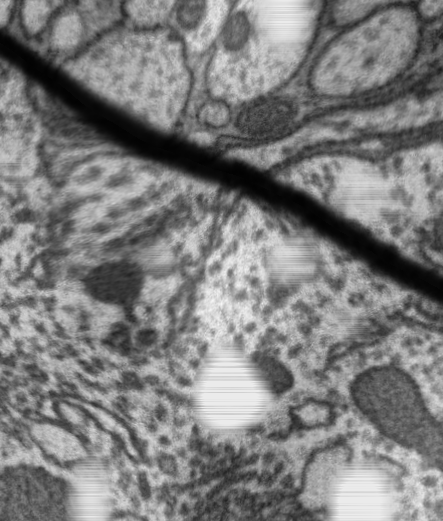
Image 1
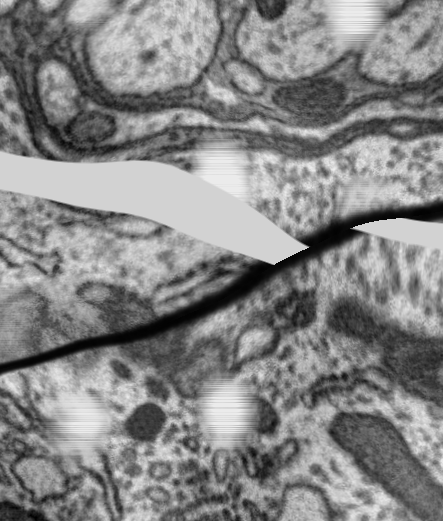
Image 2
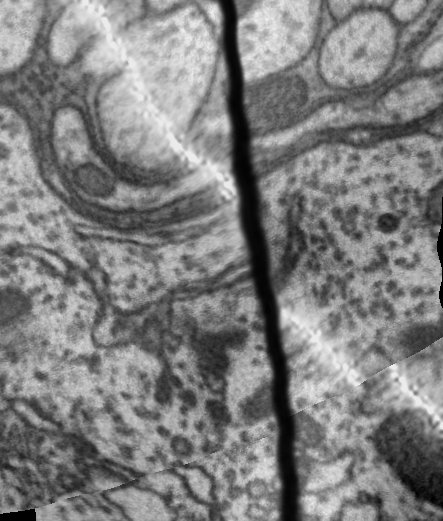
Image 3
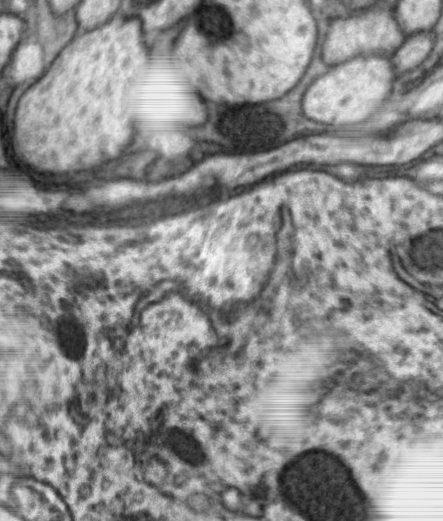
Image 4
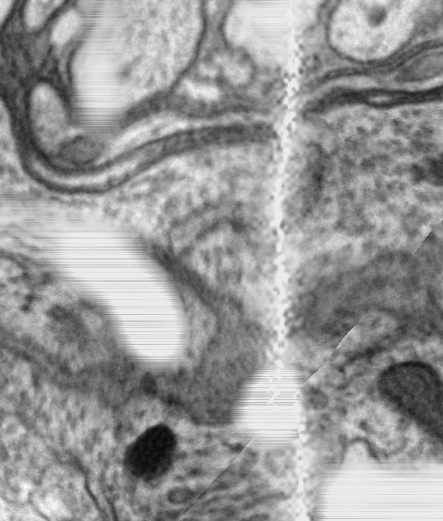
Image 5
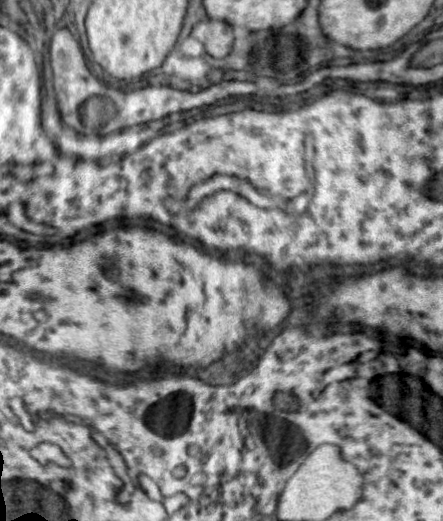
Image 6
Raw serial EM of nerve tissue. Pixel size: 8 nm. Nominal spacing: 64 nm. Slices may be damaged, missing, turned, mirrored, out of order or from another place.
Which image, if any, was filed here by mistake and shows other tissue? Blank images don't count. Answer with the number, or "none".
none

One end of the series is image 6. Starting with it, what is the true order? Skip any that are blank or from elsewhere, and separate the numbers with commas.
6, 5, 2, 3, 1, 4

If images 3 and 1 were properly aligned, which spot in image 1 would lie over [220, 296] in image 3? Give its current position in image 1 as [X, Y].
[212, 218]

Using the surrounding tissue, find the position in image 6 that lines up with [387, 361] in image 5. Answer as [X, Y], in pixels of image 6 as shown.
[369, 370]

